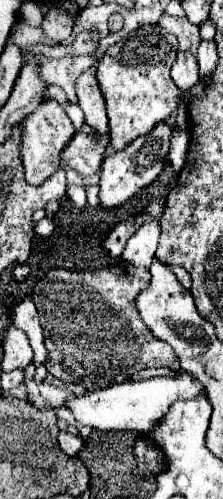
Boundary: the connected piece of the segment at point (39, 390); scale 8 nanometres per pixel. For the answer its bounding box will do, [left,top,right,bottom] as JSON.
[25,370,205,432]

